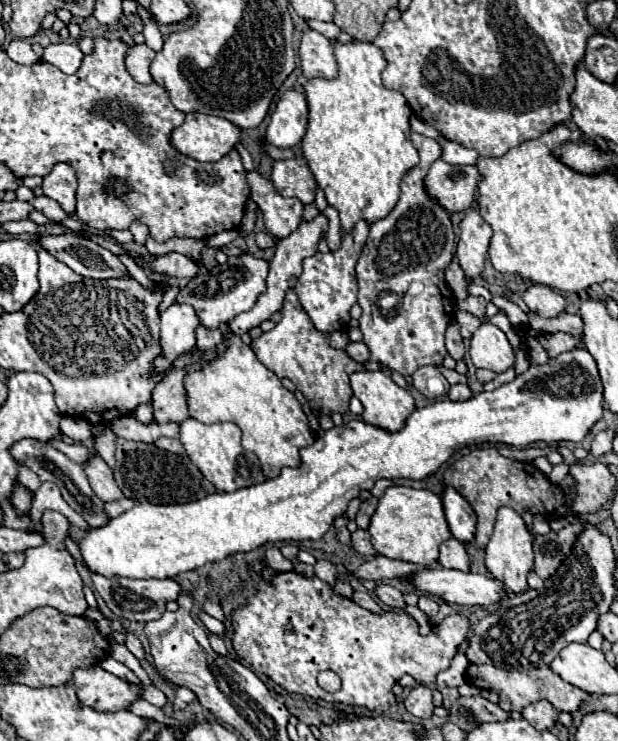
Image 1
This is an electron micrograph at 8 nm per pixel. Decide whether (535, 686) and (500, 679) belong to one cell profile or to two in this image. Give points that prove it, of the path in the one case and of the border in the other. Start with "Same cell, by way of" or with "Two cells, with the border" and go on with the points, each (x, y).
Same cell, by way of (518, 686)

